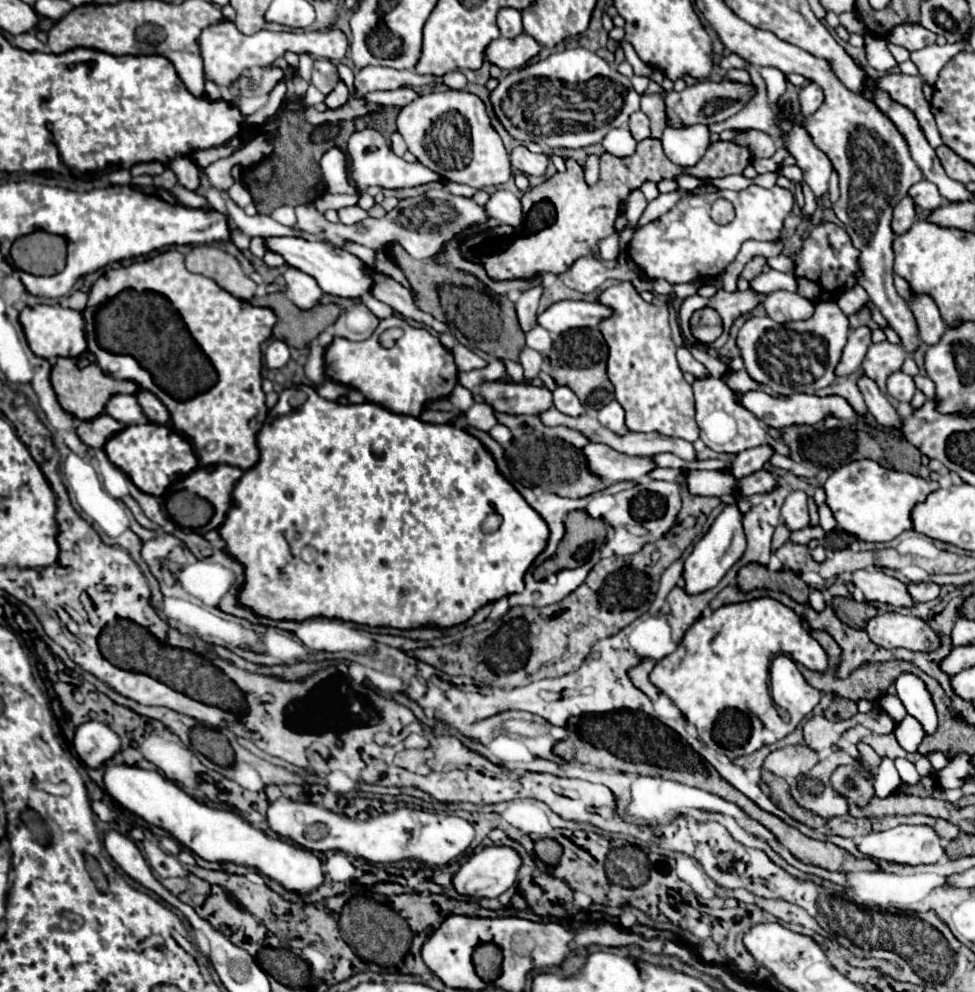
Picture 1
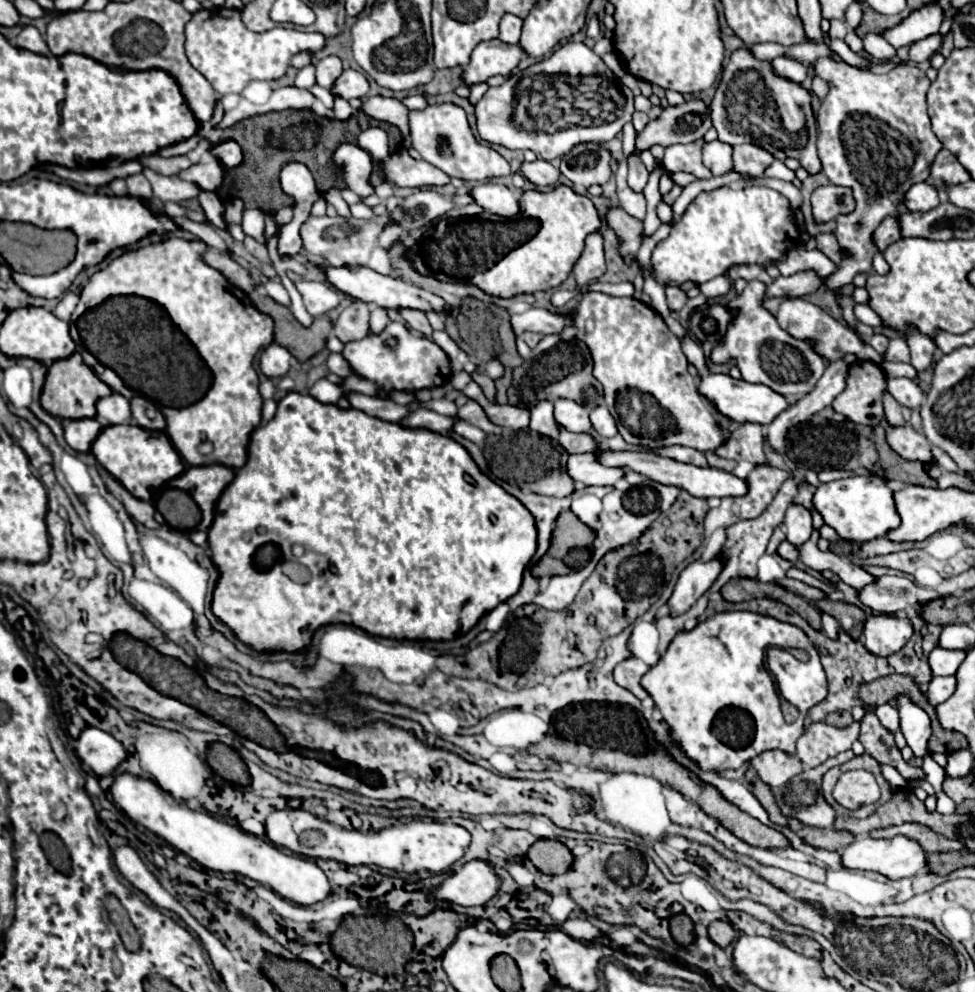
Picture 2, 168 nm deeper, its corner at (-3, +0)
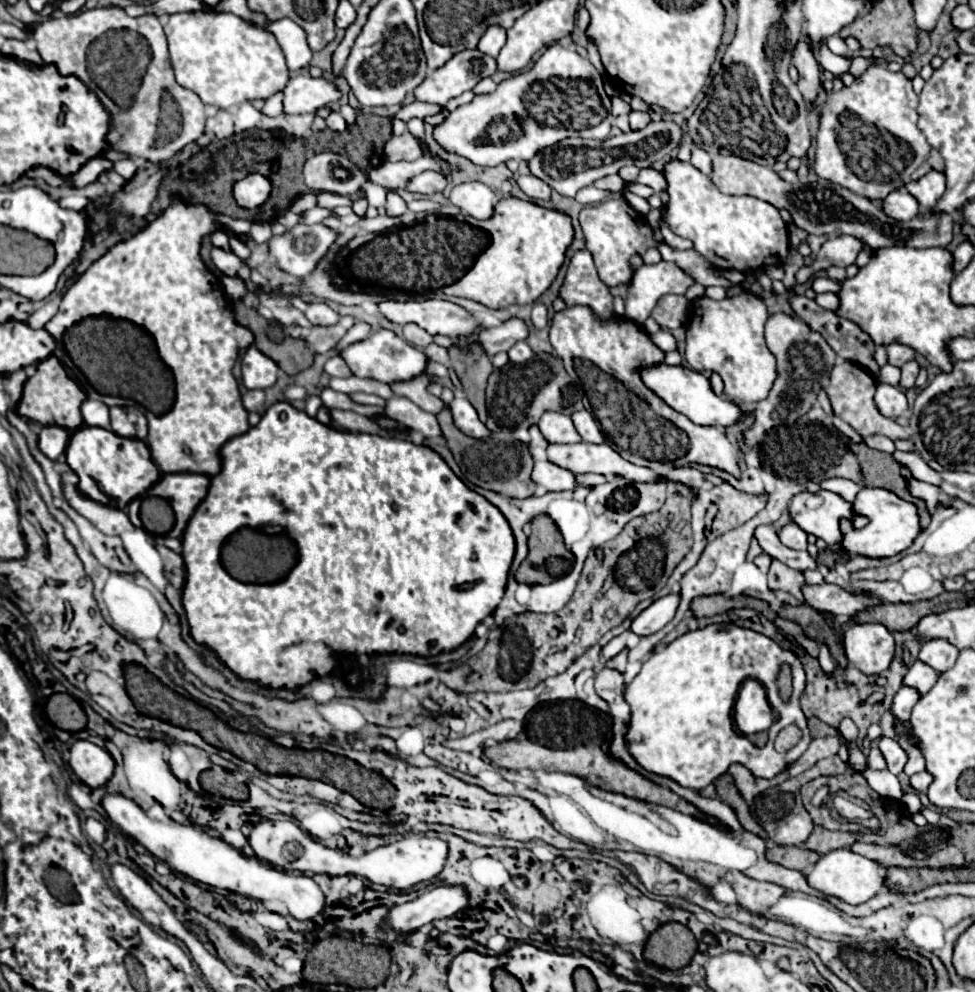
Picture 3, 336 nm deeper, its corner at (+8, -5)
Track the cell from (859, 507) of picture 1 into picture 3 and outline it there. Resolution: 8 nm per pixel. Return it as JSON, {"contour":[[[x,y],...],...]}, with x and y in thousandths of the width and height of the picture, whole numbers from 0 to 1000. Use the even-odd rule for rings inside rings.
{"contour":[[[850,494],[840,496],[822,496],[817,498],[811,508],[809,516],[815,528],[819,528],[828,538],[834,538],[846,544],[850,550],[863,548],[865,538],[861,532],[863,522],[873,524],[875,532],[885,532],[891,528],[891,522],[877,518],[875,508],[865,504],[861,498]]]}

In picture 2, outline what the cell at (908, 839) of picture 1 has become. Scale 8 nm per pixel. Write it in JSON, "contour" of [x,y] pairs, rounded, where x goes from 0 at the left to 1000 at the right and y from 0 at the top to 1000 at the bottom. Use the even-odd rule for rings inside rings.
{"contour":[[[878,844],[862,862],[864,874],[868,876],[882,876],[882,878],[896,878],[915,888],[944,882],[950,876],[950,860],[944,852],[931,844],[917,844],[917,846],[894,846],[894,844]]]}

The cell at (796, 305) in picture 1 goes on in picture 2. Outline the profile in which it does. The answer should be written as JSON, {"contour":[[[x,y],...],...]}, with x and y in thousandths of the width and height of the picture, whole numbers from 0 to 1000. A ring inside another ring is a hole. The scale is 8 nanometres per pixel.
{"contour":[[[806,301],[798,316],[796,322],[800,326],[800,330],[804,334],[808,334],[812,340],[821,342],[821,344],[833,344],[835,346],[835,354],[847,364],[847,366],[855,366],[868,358],[878,358],[880,362],[890,362],[890,364],[898,364],[901,368],[905,366],[905,360],[890,348],[884,346],[868,328],[864,328],[862,324],[853,322],[849,316],[845,316],[841,309],[825,303],[825,301]]]}

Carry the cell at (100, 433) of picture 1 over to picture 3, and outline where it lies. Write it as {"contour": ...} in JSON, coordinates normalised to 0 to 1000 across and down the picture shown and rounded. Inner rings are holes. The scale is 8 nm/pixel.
{"contour":[[[44,429],[40,435],[40,452],[46,460],[50,460],[52,464],[58,464],[61,460],[67,458],[71,442],[73,442],[71,433],[63,429]]]}

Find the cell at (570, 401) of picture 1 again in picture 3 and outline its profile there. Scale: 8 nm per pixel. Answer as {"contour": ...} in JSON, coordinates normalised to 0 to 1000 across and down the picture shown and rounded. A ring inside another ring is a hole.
{"contour":[[[559,415],[553,423],[553,433],[561,446],[596,446],[596,440],[588,429],[586,419],[579,419],[575,415]]]}

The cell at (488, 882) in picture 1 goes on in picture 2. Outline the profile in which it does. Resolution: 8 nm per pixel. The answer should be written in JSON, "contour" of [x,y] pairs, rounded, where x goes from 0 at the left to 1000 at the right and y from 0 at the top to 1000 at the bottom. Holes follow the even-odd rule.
{"contour":[[[482,868],[439,900],[439,908],[459,908],[474,914],[501,910],[511,900],[511,884],[498,868]]]}

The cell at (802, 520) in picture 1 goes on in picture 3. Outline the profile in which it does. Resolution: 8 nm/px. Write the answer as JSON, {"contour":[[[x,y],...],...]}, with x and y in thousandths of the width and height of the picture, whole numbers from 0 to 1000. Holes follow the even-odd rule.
{"contour":[[[809,526],[807,530],[803,530],[799,534],[799,542],[809,552],[815,552],[815,554],[826,554],[828,552],[828,538],[815,526]]]}

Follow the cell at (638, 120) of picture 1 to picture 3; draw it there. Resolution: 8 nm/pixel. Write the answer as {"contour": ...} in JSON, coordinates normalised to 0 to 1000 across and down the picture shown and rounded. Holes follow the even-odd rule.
{"contour":[[[647,112],[645,115],[645,124],[648,131],[656,131],[668,123],[664,112]]]}

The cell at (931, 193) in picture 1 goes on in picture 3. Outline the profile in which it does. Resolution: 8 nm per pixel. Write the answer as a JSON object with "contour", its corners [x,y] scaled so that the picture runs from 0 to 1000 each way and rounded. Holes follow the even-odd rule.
{"contour":[[[922,190],[906,202],[906,214],[918,222],[932,222],[943,216],[943,204],[928,190]]]}

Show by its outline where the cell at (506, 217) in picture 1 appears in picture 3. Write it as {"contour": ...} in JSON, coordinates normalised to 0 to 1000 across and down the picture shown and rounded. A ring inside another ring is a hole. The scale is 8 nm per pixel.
{"contour":[[[479,183],[479,185],[469,185],[463,192],[461,202],[473,210],[473,214],[489,220],[489,222],[499,222],[506,218],[508,206],[512,204],[512,200],[508,198],[508,194],[497,188],[495,183]]]}

